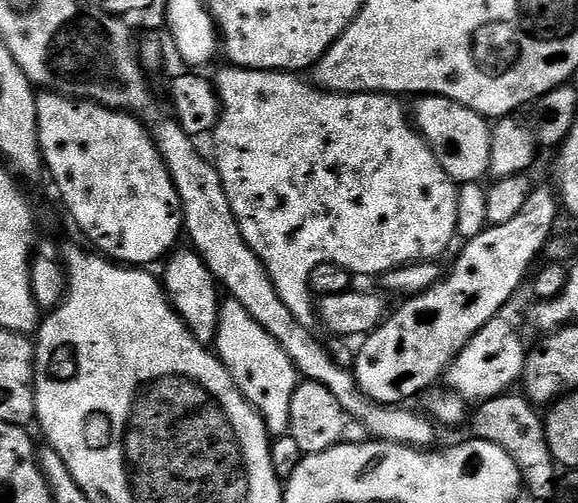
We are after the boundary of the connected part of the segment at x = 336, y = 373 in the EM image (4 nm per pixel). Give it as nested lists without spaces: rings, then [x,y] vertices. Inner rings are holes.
[[[176,120],[160,122],[156,130],[154,126],[154,137],[166,168],[174,180],[174,186],[178,188],[180,207],[184,210],[184,230],[186,238],[192,241],[189,242],[191,249],[199,254],[206,268],[210,268],[217,283],[227,293],[228,290],[232,293],[229,295],[234,301],[242,304],[242,308],[246,308],[246,312],[250,312],[250,316],[254,316],[254,320],[258,320],[258,324],[262,324],[262,328],[266,328],[266,332],[270,332],[270,336],[278,340],[282,352],[286,352],[286,356],[290,356],[290,360],[296,365],[297,375],[301,379],[330,388],[330,392],[338,396],[338,404],[342,404],[345,415],[349,419],[357,418],[372,433],[369,435],[373,439],[417,448],[435,447],[437,427],[423,413],[415,414],[408,410],[412,408],[381,406],[378,402],[371,402],[358,388],[355,373],[351,369],[343,370],[338,363],[332,362],[327,348],[311,334],[313,331],[294,320],[294,312],[286,308],[278,288],[274,288],[274,280],[268,274],[267,268],[244,239],[230,200],[226,196],[220,173],[209,159],[207,162],[200,155],[200,150],[192,139],[195,137],[189,131],[183,130]]]

